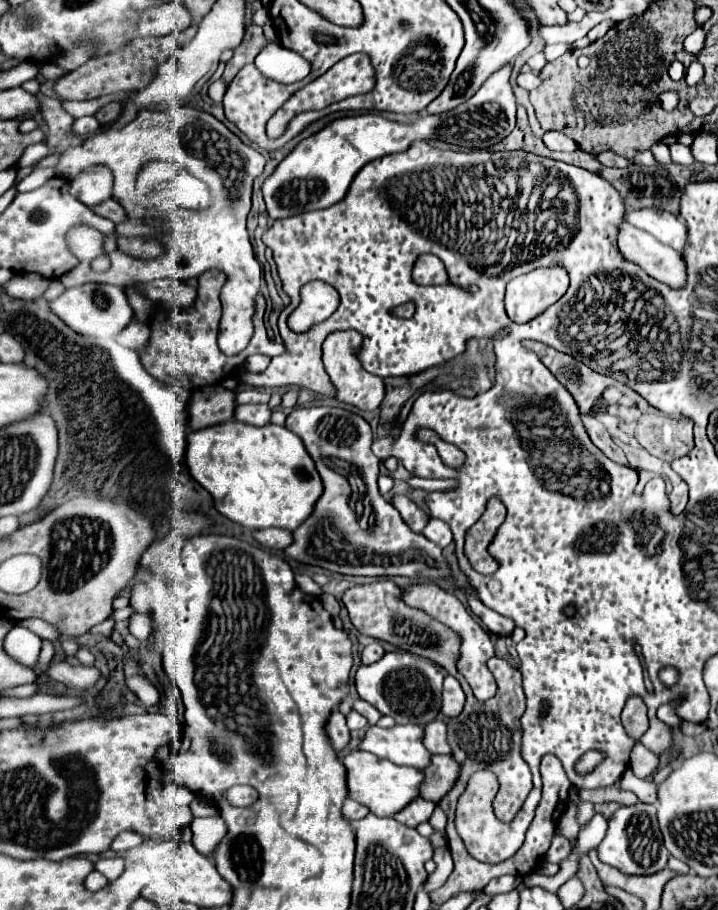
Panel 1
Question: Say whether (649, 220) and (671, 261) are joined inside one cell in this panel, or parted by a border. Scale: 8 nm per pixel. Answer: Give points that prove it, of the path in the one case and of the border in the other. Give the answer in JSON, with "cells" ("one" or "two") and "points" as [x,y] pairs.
{"cells":"two","points":[[624,222],[650,233],[658,242],[682,252]]}

